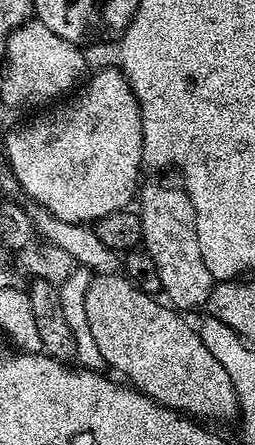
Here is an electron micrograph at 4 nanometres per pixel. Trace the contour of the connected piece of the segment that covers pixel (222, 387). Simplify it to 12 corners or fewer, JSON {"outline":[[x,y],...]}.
{"outline":[[90,280],[106,366],[169,409],[234,420],[230,376],[178,310]]}

